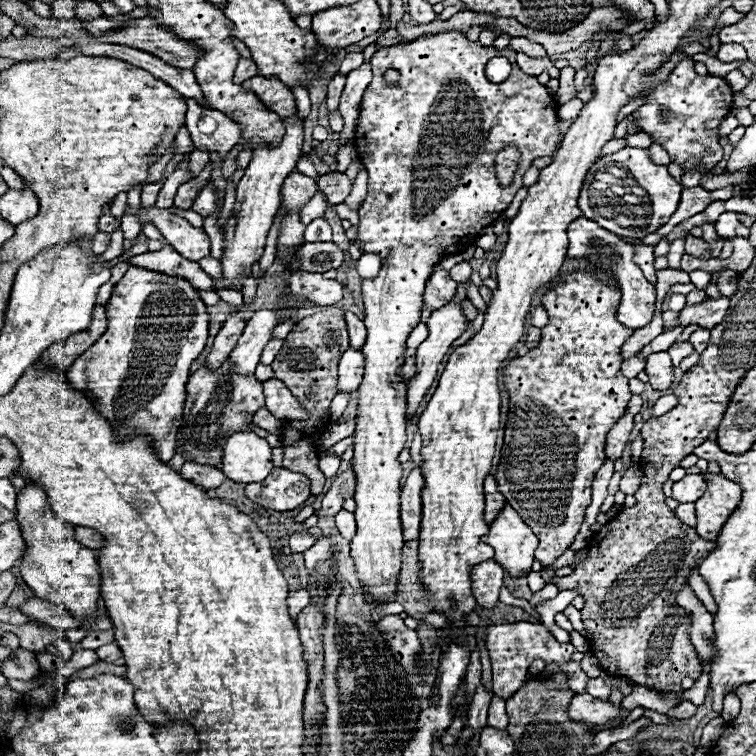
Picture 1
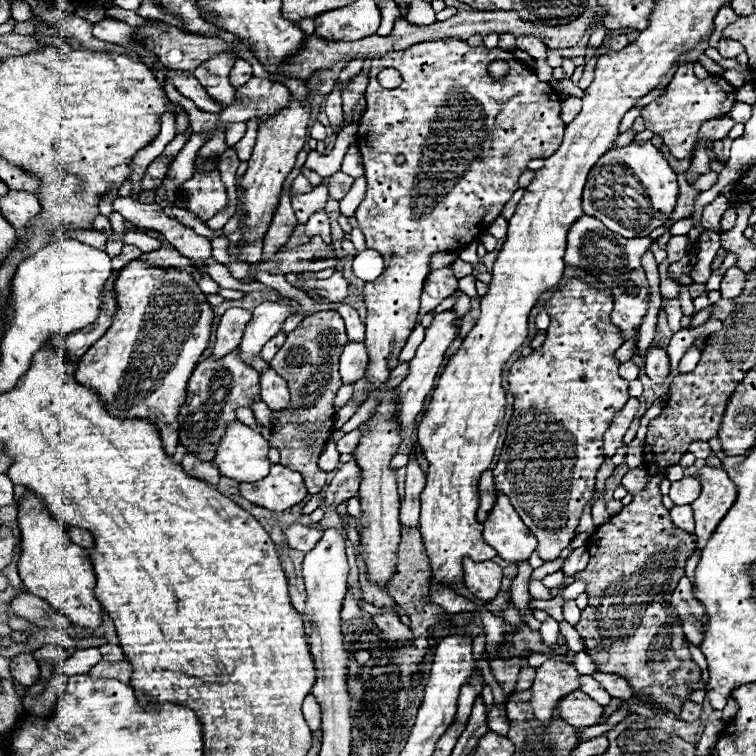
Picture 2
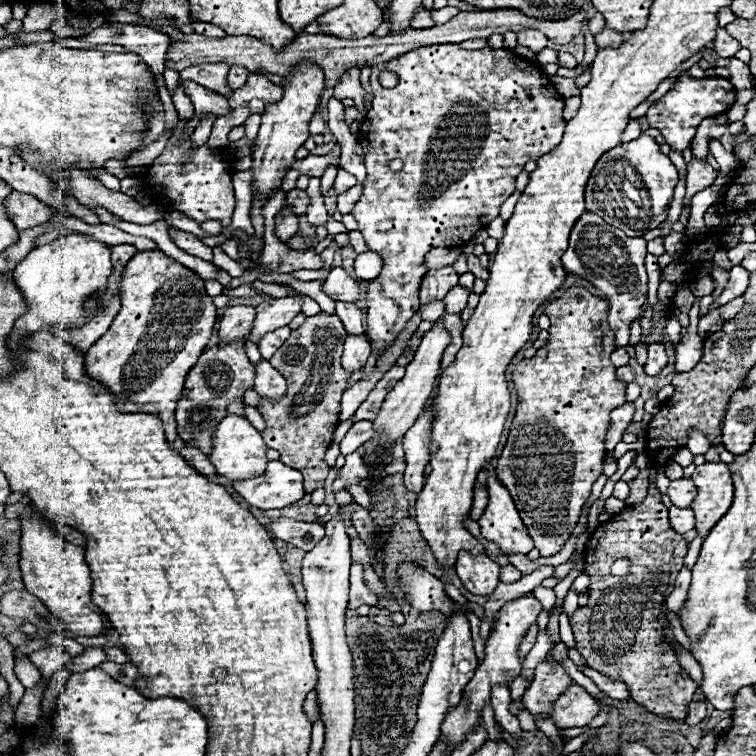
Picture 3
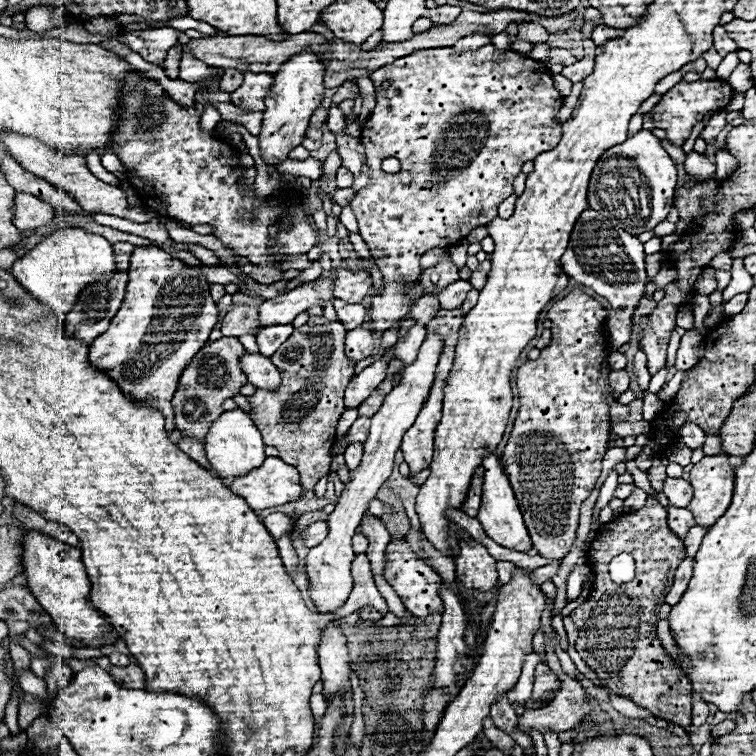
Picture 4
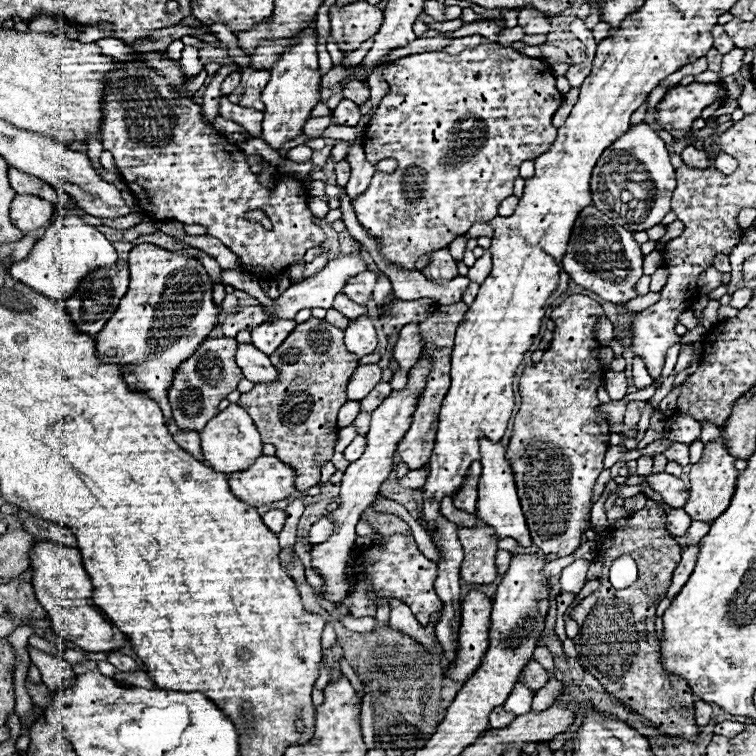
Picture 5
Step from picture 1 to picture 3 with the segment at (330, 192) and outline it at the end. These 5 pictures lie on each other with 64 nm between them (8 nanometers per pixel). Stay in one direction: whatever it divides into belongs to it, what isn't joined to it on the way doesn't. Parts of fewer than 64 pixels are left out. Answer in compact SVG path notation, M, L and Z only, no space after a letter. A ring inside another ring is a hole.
M338 168L338 174L336 174L336 182L334 182L334 190L336 190L336 194L340 194L340 192L344 192L344 190L352 188L352 186L356 186L356 178L354 178L352 174L348 174L346 170Z

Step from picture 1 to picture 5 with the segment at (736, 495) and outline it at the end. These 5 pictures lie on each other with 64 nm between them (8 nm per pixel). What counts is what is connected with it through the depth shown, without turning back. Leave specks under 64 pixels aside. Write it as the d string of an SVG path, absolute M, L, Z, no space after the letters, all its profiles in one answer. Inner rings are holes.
M722 436L704 446L700 462L692 464L692 470L690 470L690 498L684 506L684 510L690 514L692 520L712 524L712 520L718 518L718 514L722 514L726 506L730 506L730 498L734 496L736 480L738 480L738 470L734 468L736 460L738 458L728 452L726 440Z

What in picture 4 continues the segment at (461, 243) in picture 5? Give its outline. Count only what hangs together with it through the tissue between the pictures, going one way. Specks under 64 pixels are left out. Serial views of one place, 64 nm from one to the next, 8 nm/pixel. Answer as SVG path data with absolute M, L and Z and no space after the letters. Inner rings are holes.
M456 244L456 246L450 246L450 248L448 248L450 258L452 258L454 264L460 266L460 268L466 264L466 256L468 256L468 254L466 254L466 246L468 246L468 244Z

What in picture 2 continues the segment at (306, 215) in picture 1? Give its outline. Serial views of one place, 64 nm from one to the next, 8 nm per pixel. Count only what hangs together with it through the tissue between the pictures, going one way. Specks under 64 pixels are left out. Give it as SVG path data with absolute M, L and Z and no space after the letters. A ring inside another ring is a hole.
M326 178L326 182L316 186L310 194L294 194L290 200L292 200L292 208L296 212L298 222L302 222L302 224L308 222L310 214L322 210L328 200L328 178Z

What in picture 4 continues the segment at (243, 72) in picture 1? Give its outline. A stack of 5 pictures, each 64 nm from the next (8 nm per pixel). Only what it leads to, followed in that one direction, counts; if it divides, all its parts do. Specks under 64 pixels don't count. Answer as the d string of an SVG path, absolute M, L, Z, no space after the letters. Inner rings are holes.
M226 70L222 76L222 82L220 82L220 90L228 92L228 94L234 92L242 84L242 78L244 78L244 74L240 70Z

